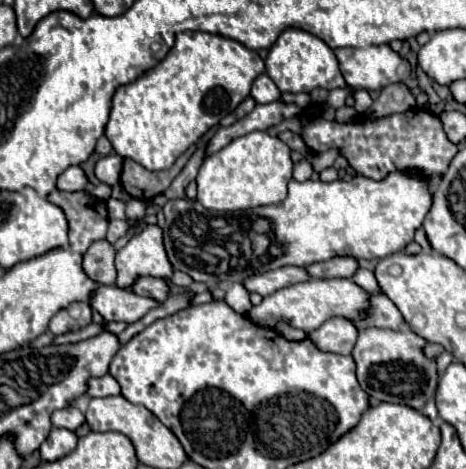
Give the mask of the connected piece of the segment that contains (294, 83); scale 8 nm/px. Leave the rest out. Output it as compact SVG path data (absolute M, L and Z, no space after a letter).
M287 29L279 35L275 45L269 49L265 67L267 67L267 75L275 81L279 91L311 93L317 87L323 87L327 91L345 87L345 79L339 71L339 61L333 49L327 47L319 37L301 29Z

